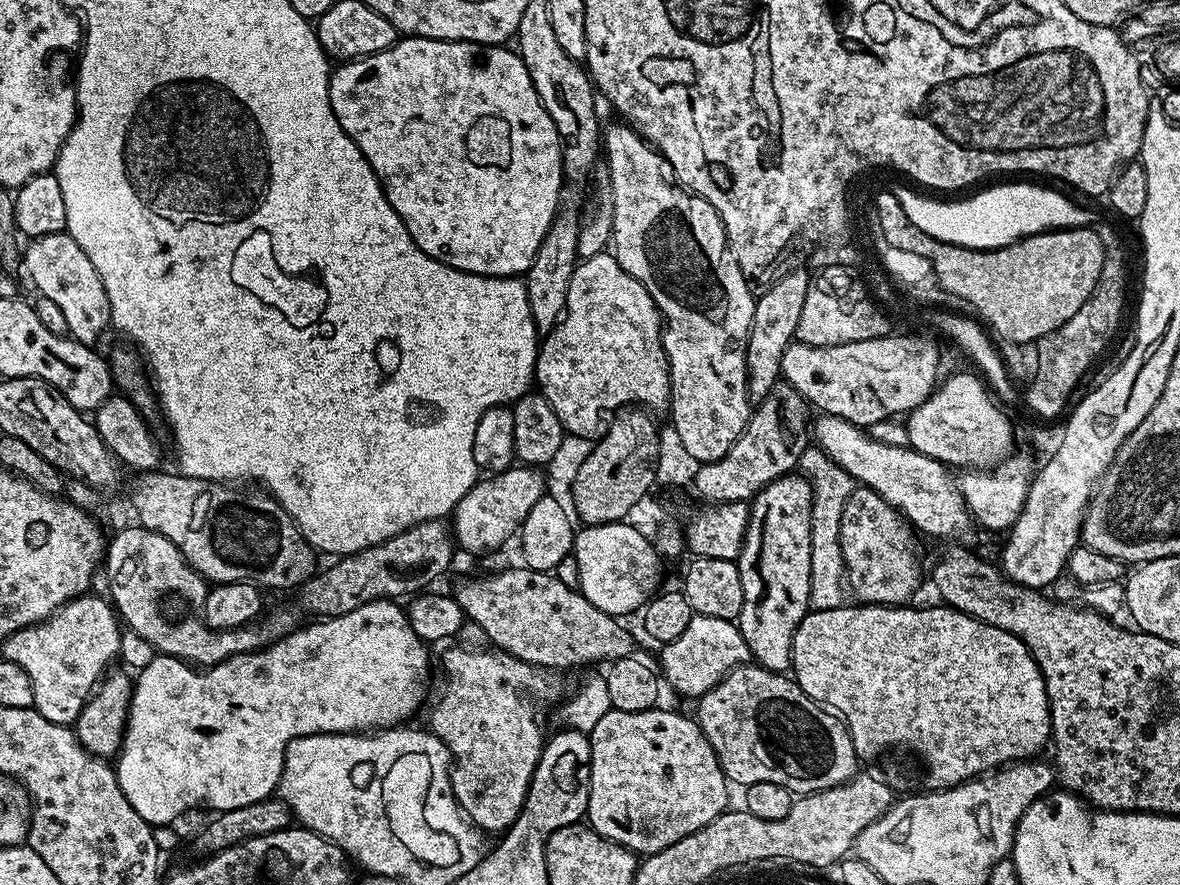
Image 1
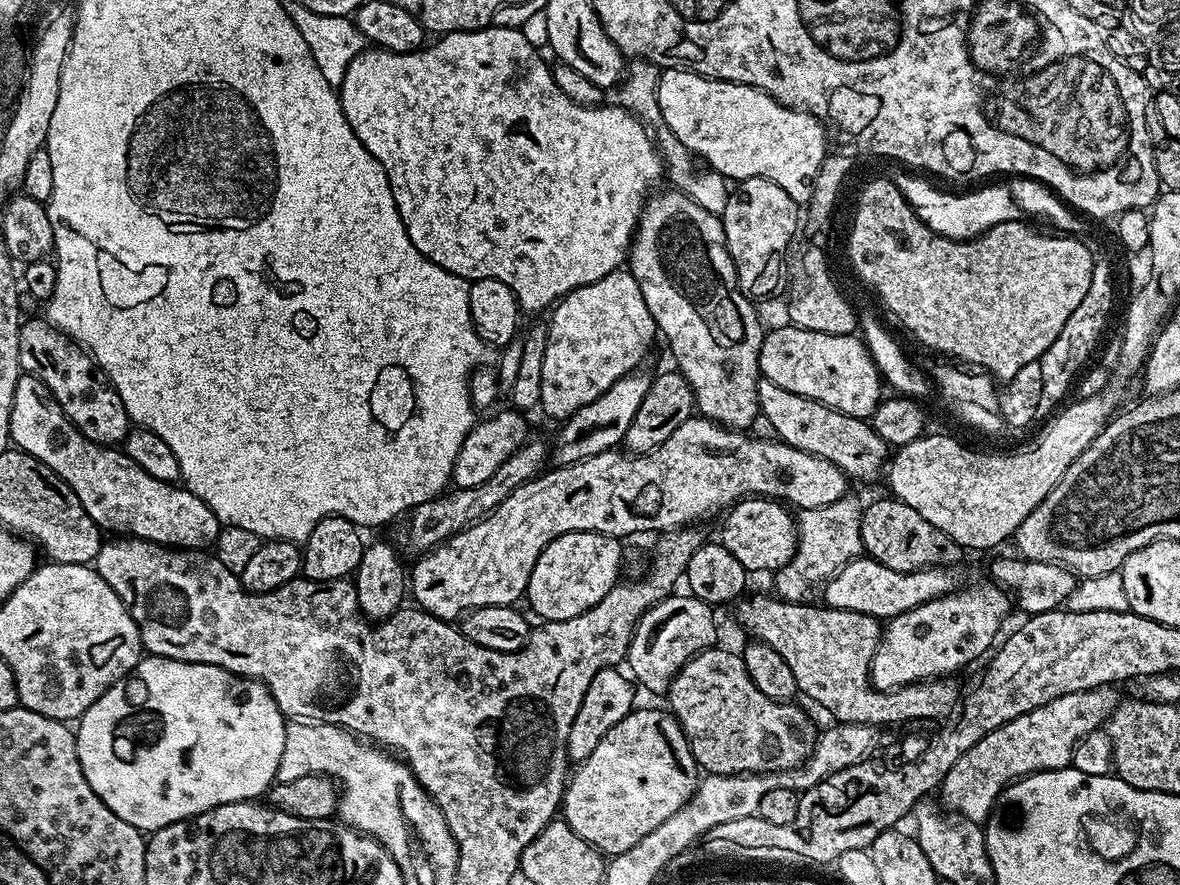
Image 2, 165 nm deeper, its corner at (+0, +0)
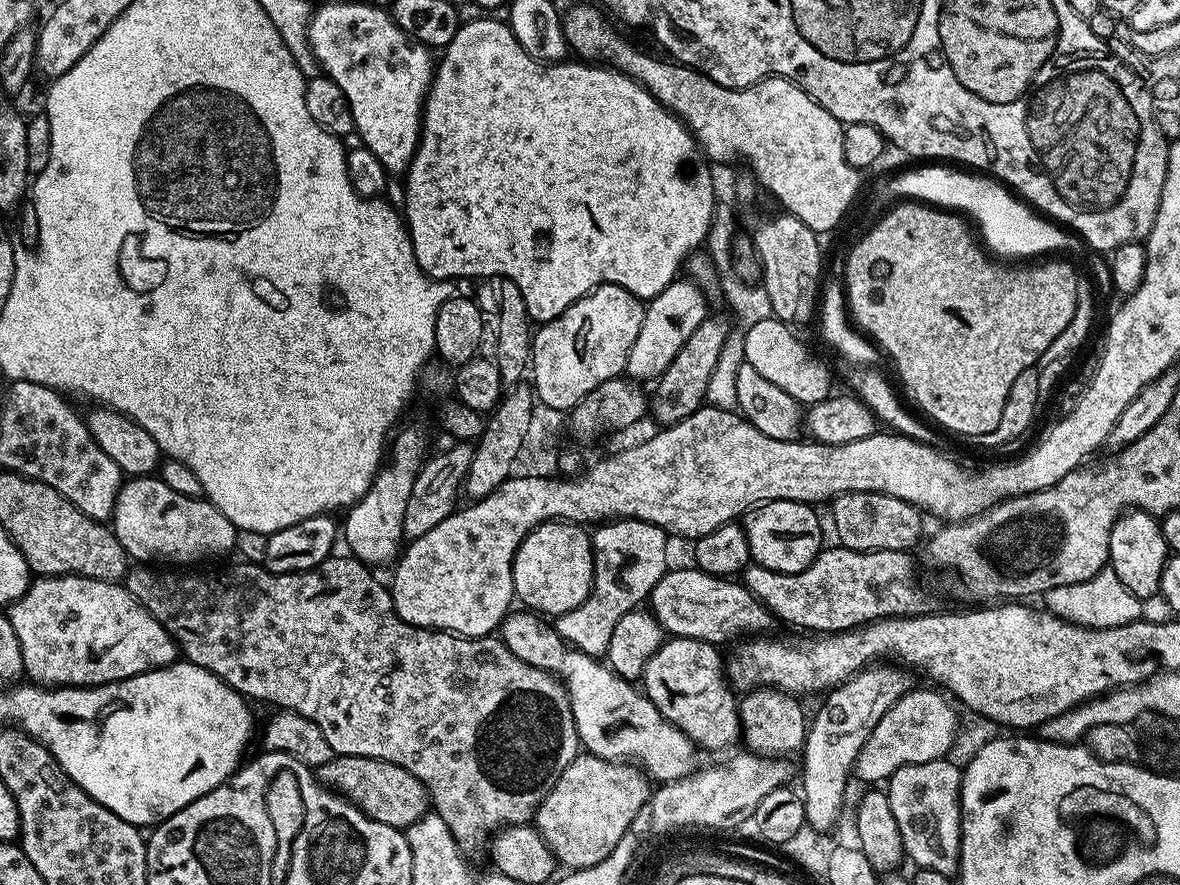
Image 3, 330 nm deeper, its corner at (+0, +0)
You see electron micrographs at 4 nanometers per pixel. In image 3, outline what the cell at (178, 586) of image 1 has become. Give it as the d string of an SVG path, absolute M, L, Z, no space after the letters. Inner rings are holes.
M333 554L316 568L305 572L274 574L266 571L259 563L236 564L225 572L216 572L213 576L179 576L176 570L161 570L156 566L129 567L126 587L137 602L172 635L183 659L189 664L197 664L210 670L219 680L225 680L230 687L249 701L265 700L273 704L273 709L296 712L305 716L326 738L329 749L335 755L364 755L366 758L381 759L394 763L422 782L428 792L428 799L435 815L446 822L450 834L460 846L461 852L471 854L502 828L513 828L516 824L529 823L535 817L536 808L546 798L548 791L558 782L562 770L581 751L582 745L568 701L568 691L557 677L541 668L522 662L495 635L457 636L455 632L445 632L434 628L419 628L407 624L394 610L392 593L375 576L369 565L361 564L351 555Z

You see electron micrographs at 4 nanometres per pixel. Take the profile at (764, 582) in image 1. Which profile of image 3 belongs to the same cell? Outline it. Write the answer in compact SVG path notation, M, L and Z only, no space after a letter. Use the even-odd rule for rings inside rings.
M754 688L745 691L739 697L738 707L740 710L740 730L742 733L742 744L753 756L771 756L773 758L792 758L804 747L807 738L809 719L805 716L804 708L793 693L783 692L781 688Z

